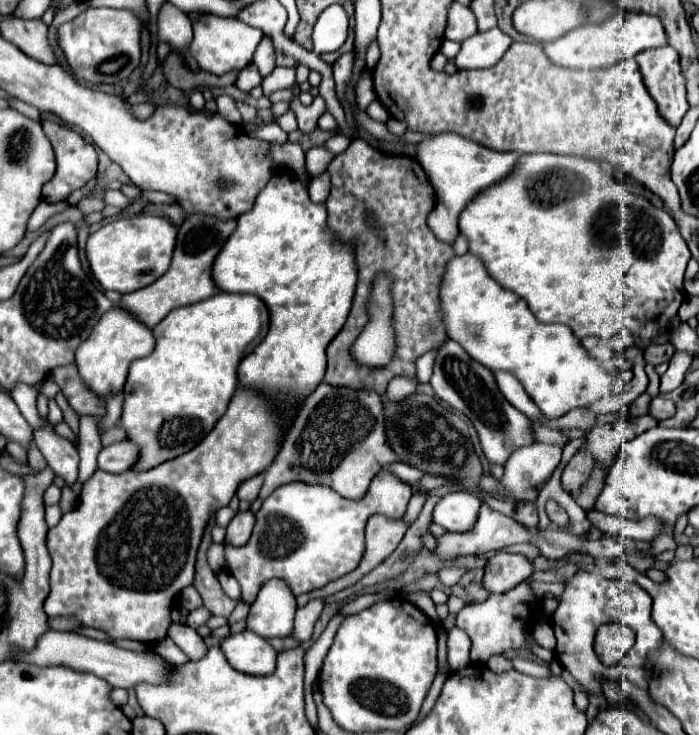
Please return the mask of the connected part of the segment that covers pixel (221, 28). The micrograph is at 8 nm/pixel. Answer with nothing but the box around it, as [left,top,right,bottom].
[190,16,262,74]

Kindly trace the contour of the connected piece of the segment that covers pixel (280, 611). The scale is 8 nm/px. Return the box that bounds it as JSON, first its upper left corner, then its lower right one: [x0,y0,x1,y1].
[246,580,296,638]

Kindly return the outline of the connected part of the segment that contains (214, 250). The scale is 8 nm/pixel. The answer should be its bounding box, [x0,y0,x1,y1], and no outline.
[120,216,236,328]

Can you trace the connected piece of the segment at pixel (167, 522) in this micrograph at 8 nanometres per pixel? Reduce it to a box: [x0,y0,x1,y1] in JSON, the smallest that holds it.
[44,388,286,642]

